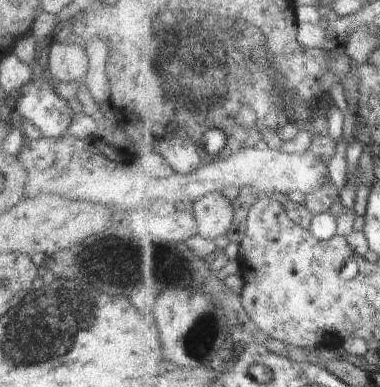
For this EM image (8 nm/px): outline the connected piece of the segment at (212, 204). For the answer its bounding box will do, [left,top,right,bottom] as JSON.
[194,191,234,242]

